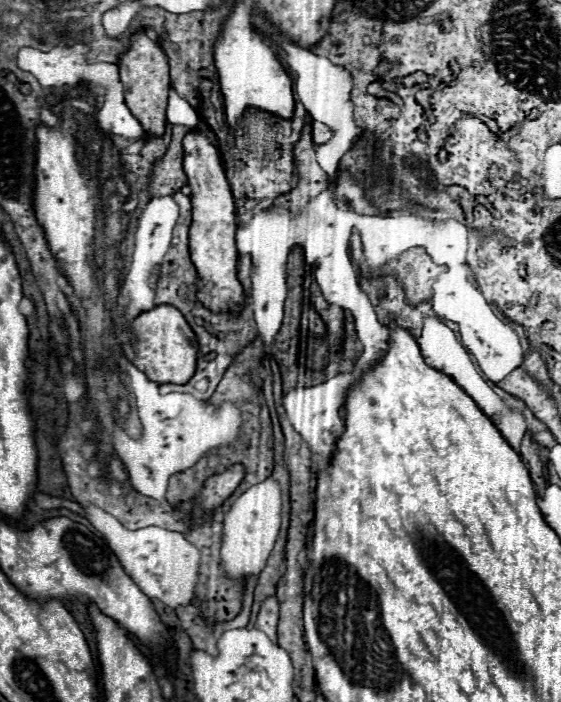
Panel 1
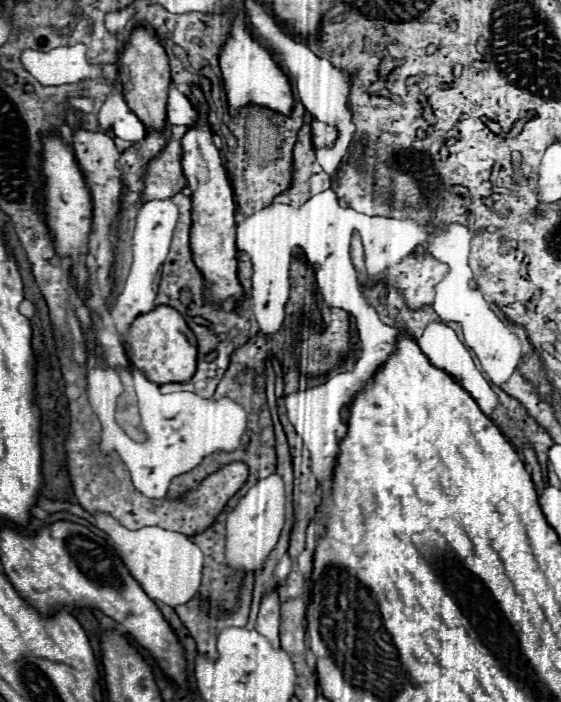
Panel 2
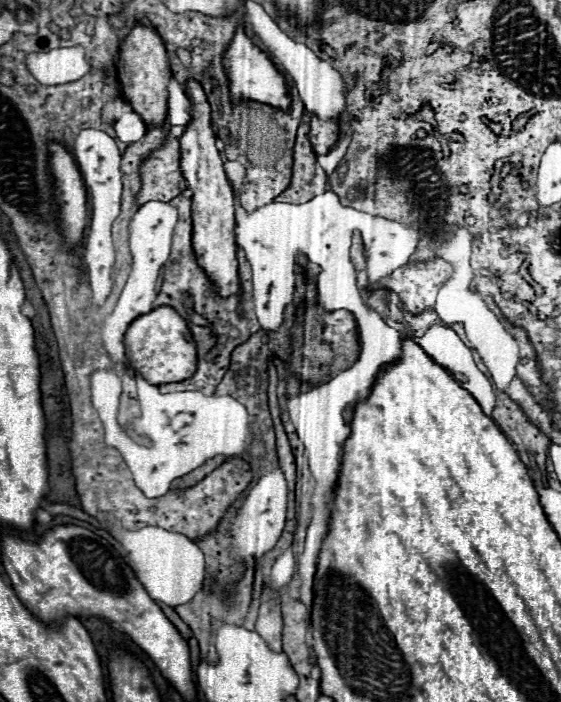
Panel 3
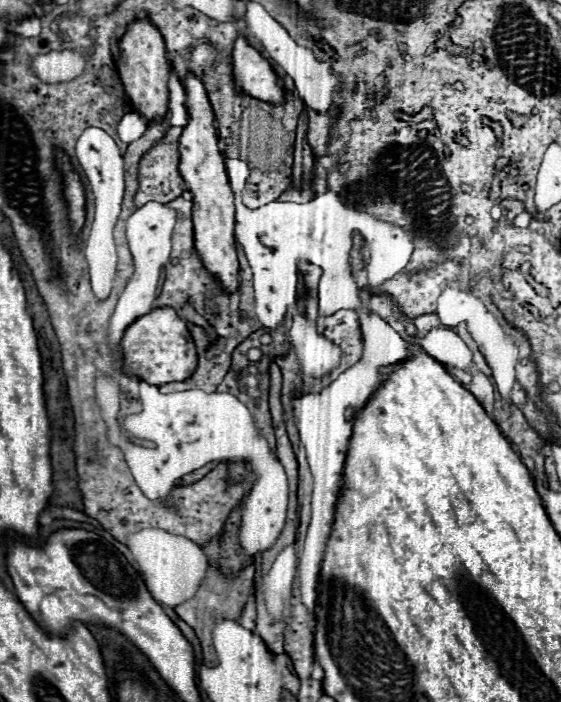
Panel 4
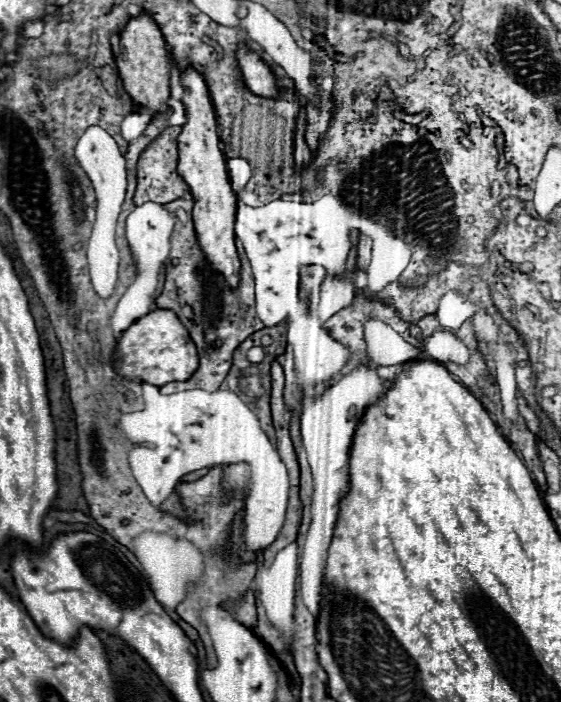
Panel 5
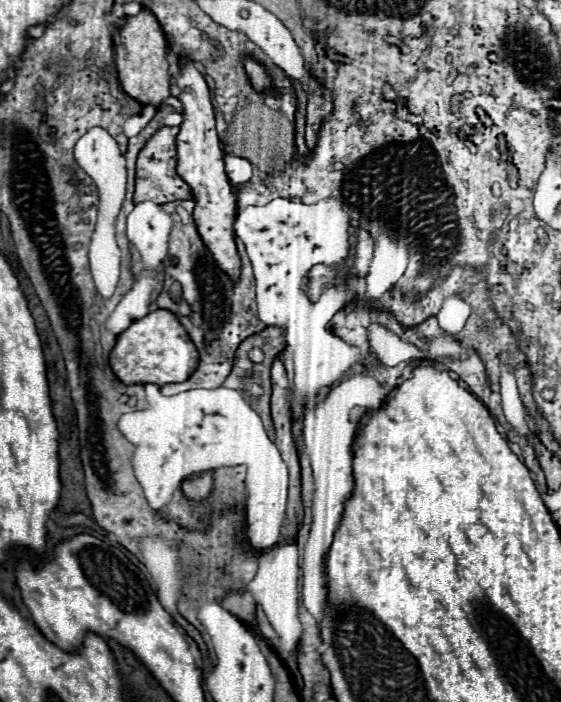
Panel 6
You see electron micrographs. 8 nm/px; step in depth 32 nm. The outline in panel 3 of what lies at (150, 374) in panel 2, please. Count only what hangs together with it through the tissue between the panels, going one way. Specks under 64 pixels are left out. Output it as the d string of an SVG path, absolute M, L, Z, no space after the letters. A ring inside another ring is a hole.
M160 306L152 312L138 316L124 334L126 370L140 374L150 384L170 384L174 380L186 380L196 372L196 344L174 308Z

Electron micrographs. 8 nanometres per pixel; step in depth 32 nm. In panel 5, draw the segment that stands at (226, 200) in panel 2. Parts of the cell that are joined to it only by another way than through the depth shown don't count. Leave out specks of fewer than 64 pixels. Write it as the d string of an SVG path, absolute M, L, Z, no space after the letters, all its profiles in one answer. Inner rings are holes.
M188 66L180 74L180 86L184 88L182 102L186 108L186 124L182 124L182 132L178 136L178 174L190 186L194 196L194 226L198 234L198 242L206 260L214 270L218 270L226 282L236 288L240 282L240 258L234 244L234 218L236 218L236 194L230 188L230 180L224 168L224 154L218 148L216 134L216 118L210 102L210 92L206 88L204 78Z

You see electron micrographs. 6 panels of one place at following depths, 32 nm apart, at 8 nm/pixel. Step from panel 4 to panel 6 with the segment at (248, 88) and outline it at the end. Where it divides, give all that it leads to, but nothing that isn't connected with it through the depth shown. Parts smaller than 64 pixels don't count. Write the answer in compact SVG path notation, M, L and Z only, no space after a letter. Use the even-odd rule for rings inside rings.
M246 60L246 62L244 62L244 68L246 68L246 72L248 72L250 80L252 80L252 86L254 86L256 90L264 92L264 90L270 88L270 78L268 78L264 66L260 66L260 64L254 62L254 60Z

